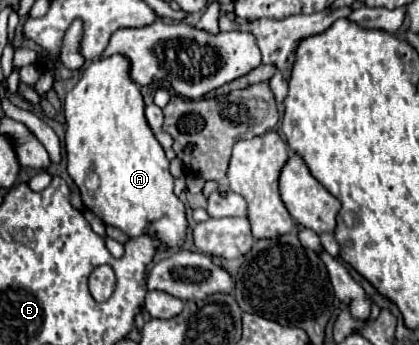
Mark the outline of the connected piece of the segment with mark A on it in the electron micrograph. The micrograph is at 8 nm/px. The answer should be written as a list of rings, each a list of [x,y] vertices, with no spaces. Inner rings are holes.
[[[121,53],[99,57],[89,63],[89,67],[81,73],[77,85],[65,97],[65,149],[67,149],[67,171],[75,185],[81,191],[83,205],[91,209],[105,225],[115,225],[129,237],[139,237],[141,233],[153,231],[161,239],[163,247],[181,247],[187,231],[185,205],[173,193],[173,177],[169,173],[169,161],[163,153],[163,147],[155,139],[151,127],[145,119],[145,103],[141,97],[141,89],[129,77],[129,59],[121,57]],[[97,175],[99,185],[91,191],[85,181],[87,177]]]

